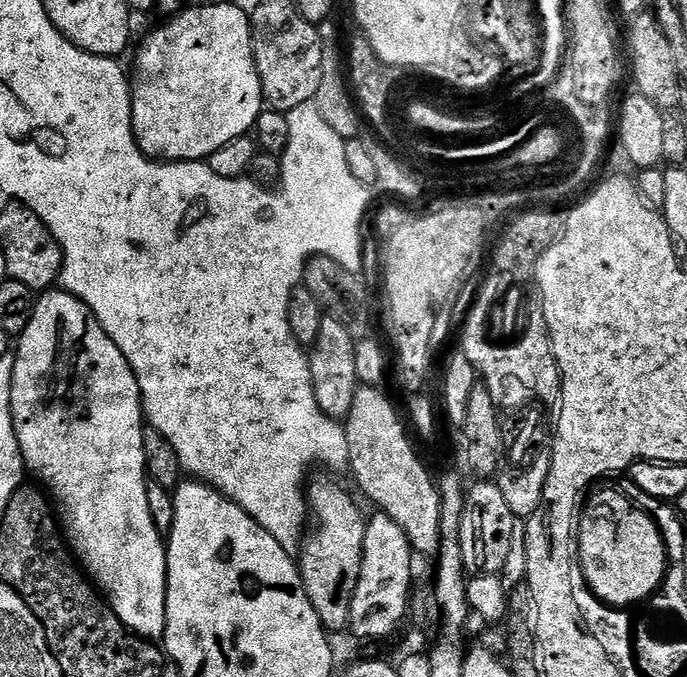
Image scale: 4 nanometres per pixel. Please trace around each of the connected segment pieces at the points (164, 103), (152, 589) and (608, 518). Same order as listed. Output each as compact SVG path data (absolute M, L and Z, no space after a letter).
M208 4L196 8L187 7L173 15L168 24L153 30L140 44L136 52L136 65L130 68L130 87L132 89L132 133L140 150L153 160L171 162L174 160L207 161L226 142L234 142L234 138L249 135L255 129L258 114L265 111L266 105L262 94L262 82L258 78L258 70L252 53L252 27L249 13L234 4Z
M63 290L39 293L30 326L26 326L17 344L10 402L25 469L31 475L33 472L53 497L57 496L54 508L62 535L77 565L106 597L113 614L130 632L149 642L163 641L168 549L165 537L154 526L154 518L150 518L150 502L146 502L150 483L144 470L146 421L134 370L130 370L130 362L126 362L122 350L114 346L91 310Z
M614 490L596 493L581 511L577 527L578 563L585 569L586 578L607 600L616 603L635 600L644 595L660 579L663 552L656 539L655 528L649 523L647 511L636 508L624 495Z

